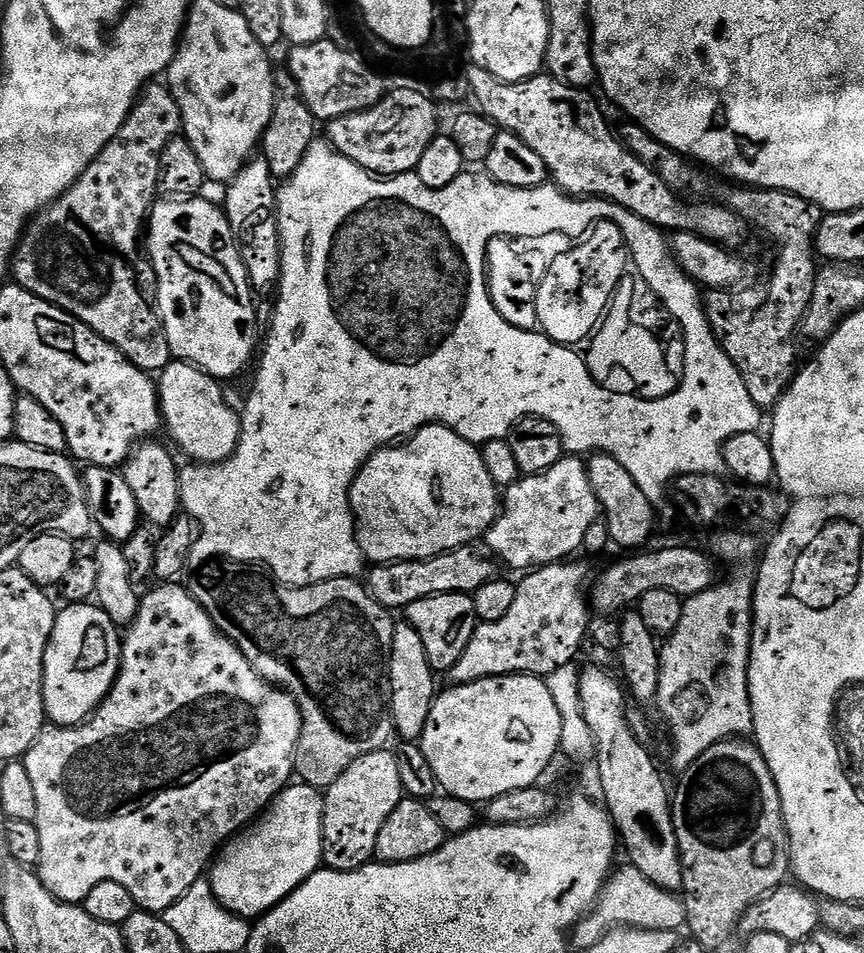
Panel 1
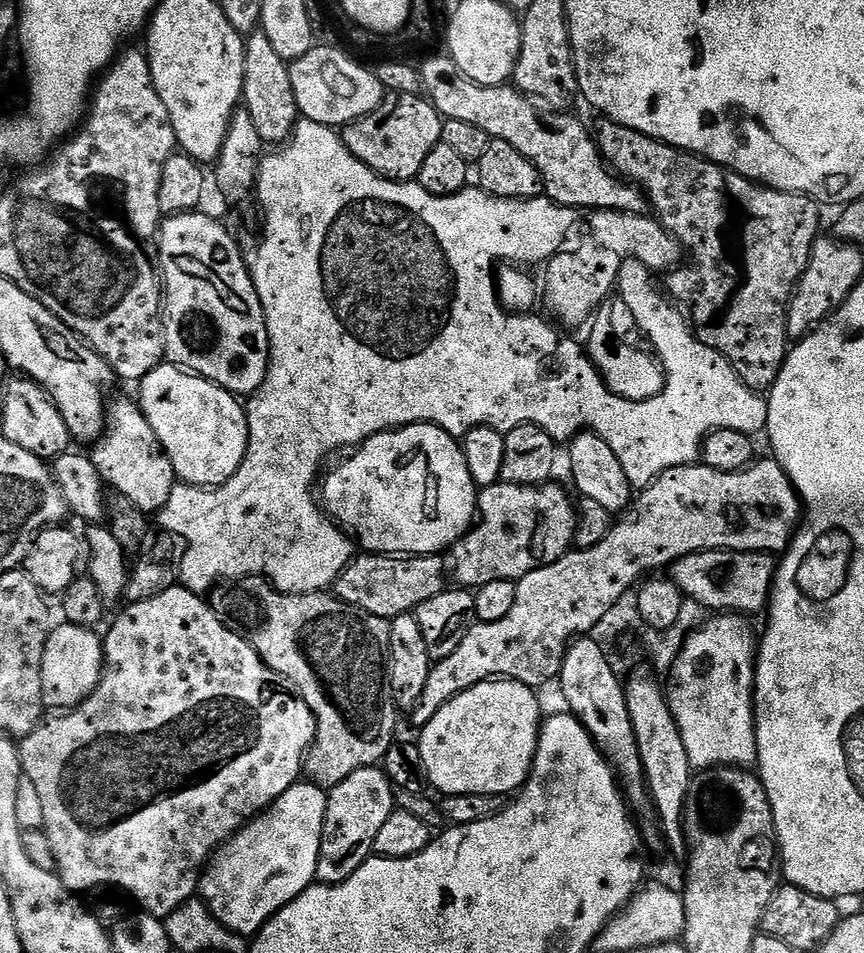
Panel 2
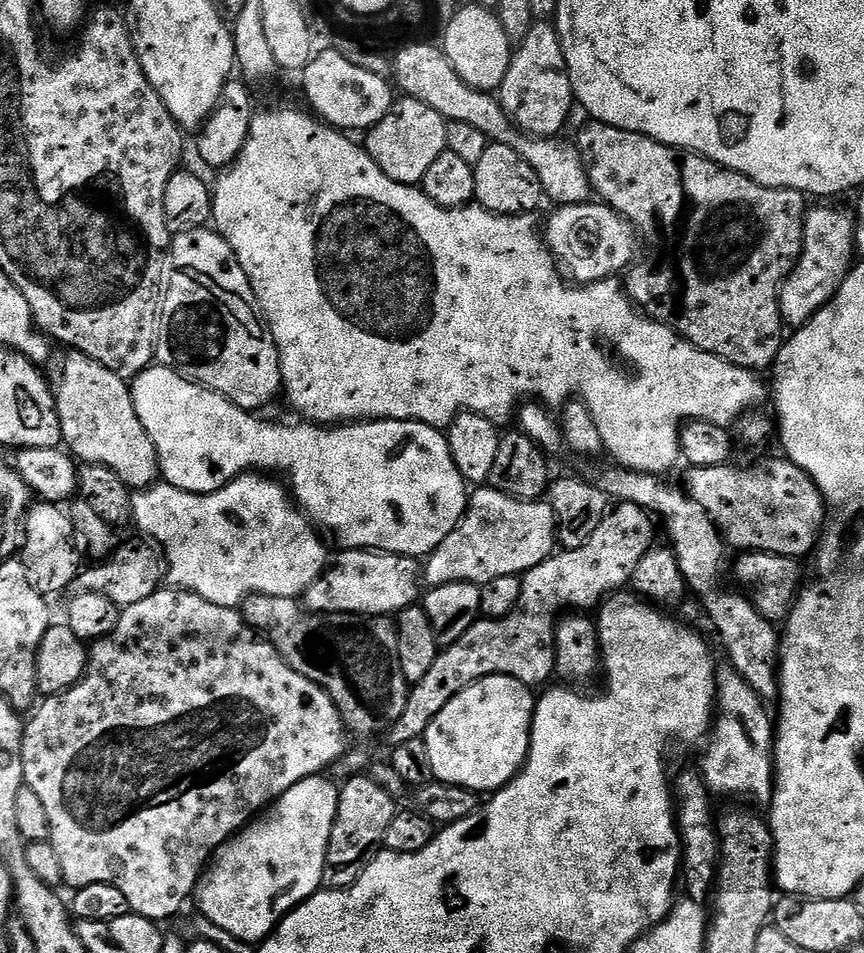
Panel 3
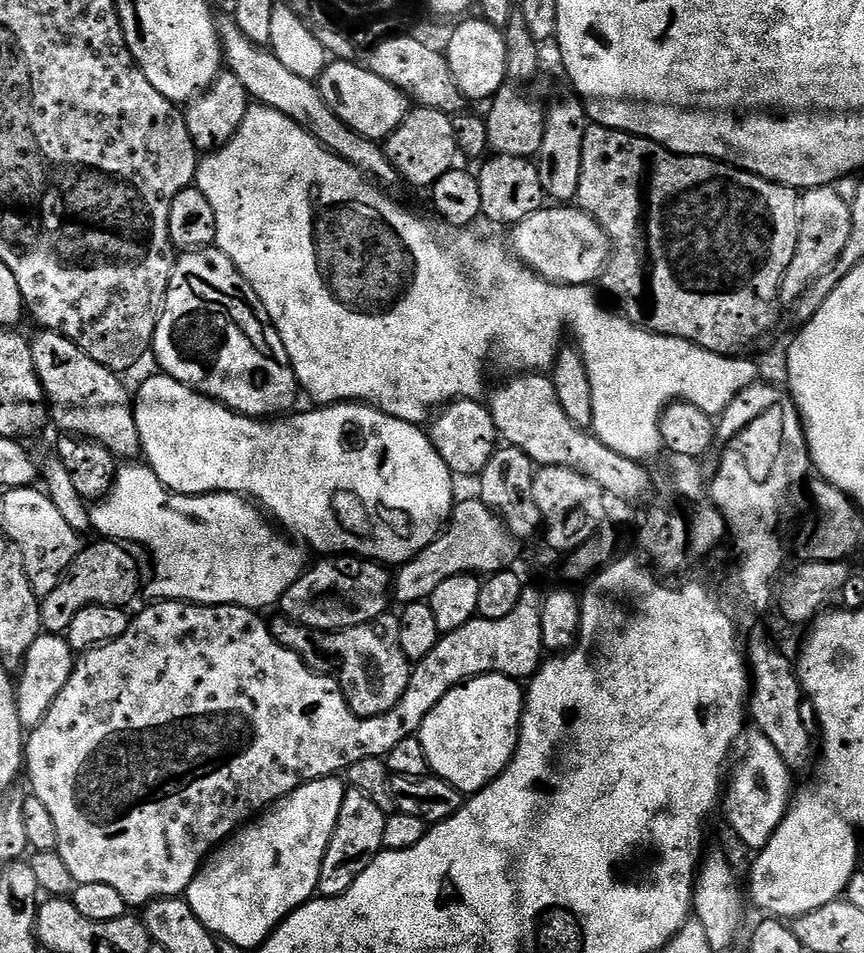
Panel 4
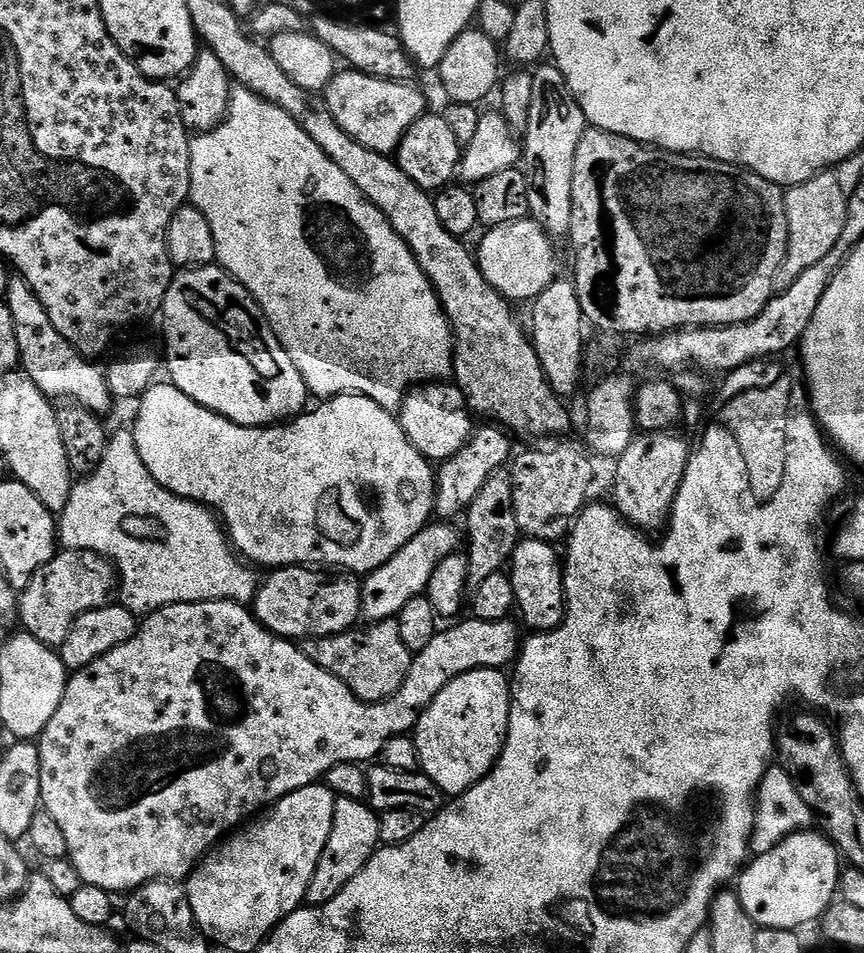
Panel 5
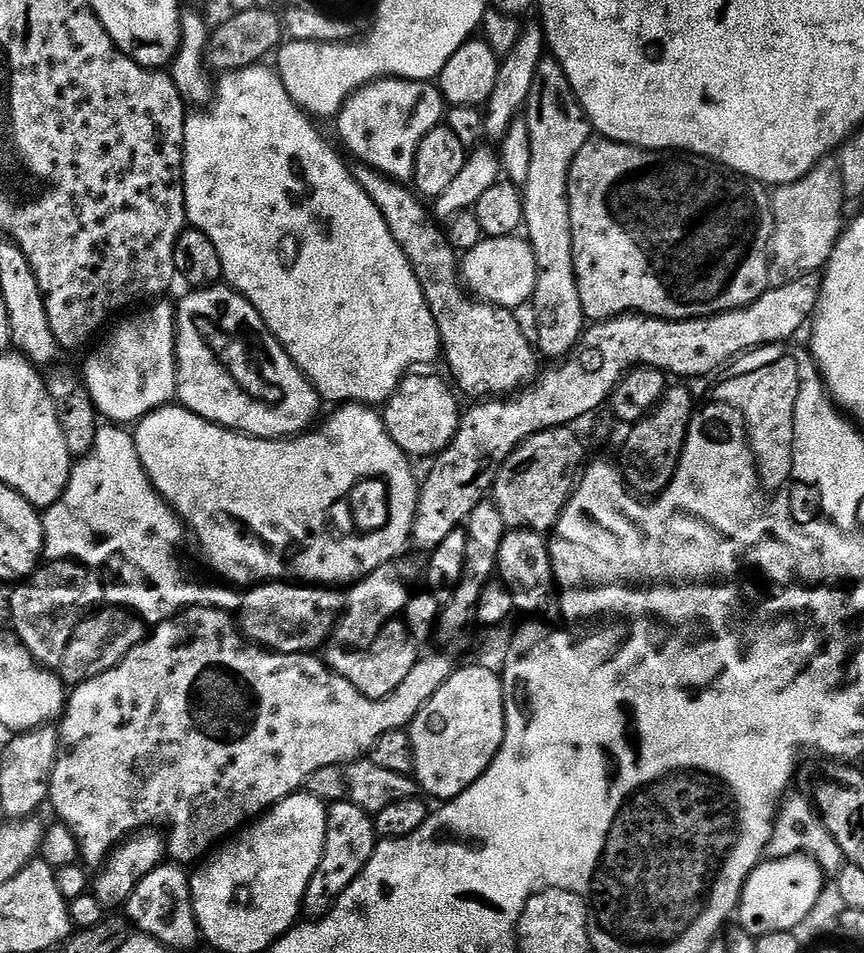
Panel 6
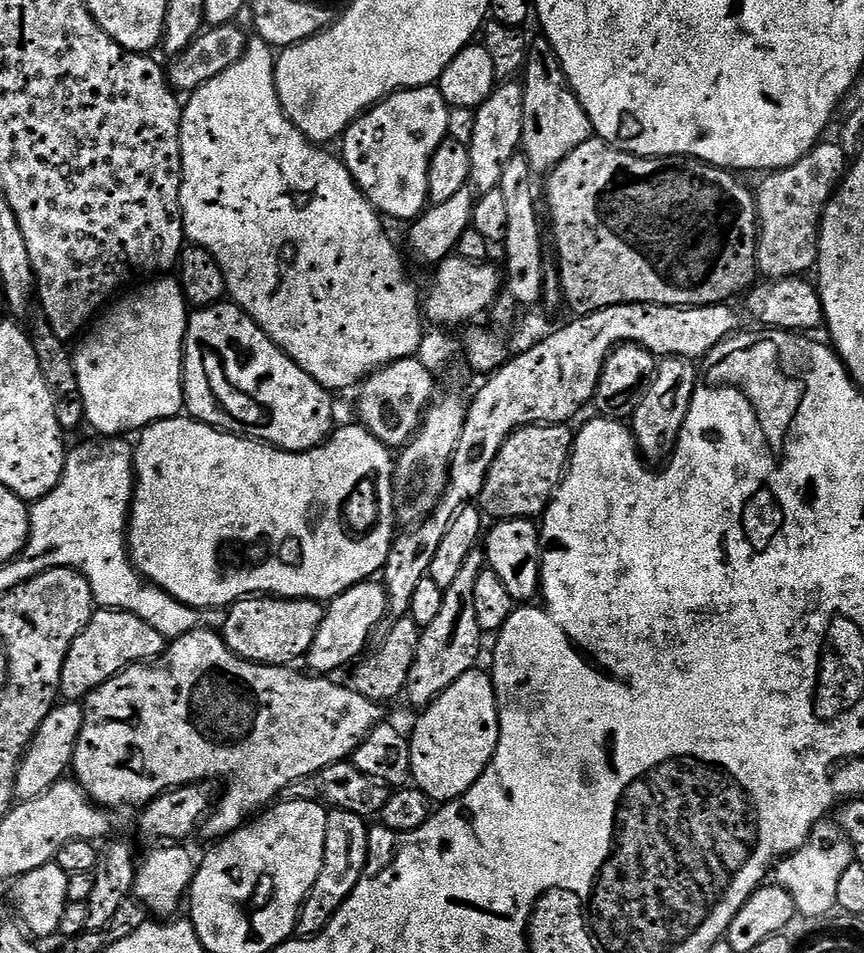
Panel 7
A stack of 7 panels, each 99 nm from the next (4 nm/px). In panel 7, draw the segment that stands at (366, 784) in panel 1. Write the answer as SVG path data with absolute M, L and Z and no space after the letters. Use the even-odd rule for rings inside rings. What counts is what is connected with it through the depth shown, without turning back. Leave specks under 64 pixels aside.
M332 808L326 822L326 846L322 858L322 870L308 892L308 898L300 907L300 916L296 920L296 932L301 937L317 936L323 928L332 921L332 915L339 910L340 905L350 898L354 886L364 873L368 864L368 834L370 831L365 817L350 814L350 810Z

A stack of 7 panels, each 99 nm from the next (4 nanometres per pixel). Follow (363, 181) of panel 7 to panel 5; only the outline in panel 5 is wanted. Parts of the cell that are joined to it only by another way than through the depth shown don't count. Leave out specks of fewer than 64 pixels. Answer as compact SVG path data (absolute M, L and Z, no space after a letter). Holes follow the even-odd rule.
M340 70L332 77L326 89L330 114L334 114L338 126L350 134L362 146L385 154L395 153L400 139L425 115L424 96L413 85L398 80L383 80L367 76L355 70Z

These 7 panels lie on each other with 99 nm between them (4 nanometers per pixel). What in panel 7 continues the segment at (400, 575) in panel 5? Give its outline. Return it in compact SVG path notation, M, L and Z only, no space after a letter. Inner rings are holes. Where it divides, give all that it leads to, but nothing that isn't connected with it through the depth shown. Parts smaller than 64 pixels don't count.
M375 579L356 584L350 590L338 594L324 609L322 626L310 646L306 657L307 667L316 674L336 674L339 668L359 661L365 655L364 647L372 636L372 631L388 616L388 591L383 583Z

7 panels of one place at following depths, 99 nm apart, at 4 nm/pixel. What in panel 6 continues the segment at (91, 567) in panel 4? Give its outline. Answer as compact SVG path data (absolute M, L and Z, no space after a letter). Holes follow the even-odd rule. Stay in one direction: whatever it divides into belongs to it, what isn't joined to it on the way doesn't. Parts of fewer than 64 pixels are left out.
M54 560L36 569L12 592L11 631L30 650L37 664L49 669L59 669L62 654L74 630L105 603L105 581L99 571L74 560Z

